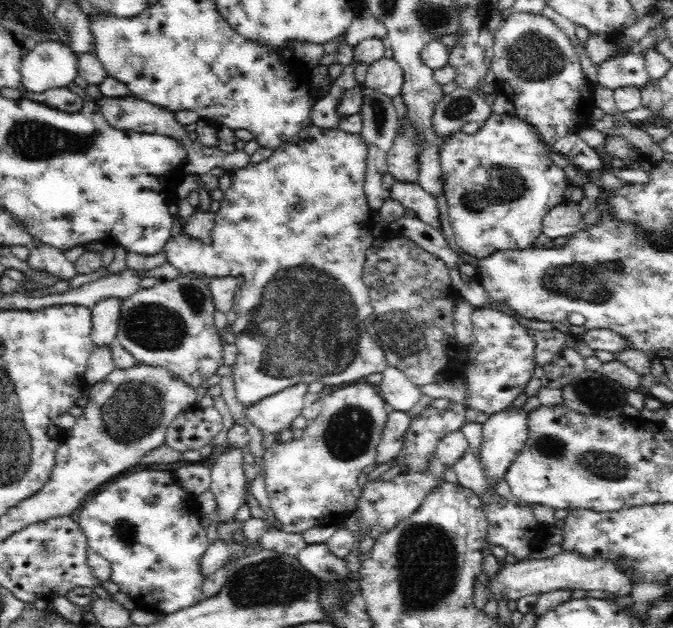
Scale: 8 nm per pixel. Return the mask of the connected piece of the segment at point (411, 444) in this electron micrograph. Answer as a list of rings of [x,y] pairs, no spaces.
[[[442,398],[442,400],[433,400],[419,413],[411,415],[408,428],[403,434],[403,443],[399,451],[390,460],[390,469],[398,468],[398,470],[404,470],[404,473],[407,471],[414,471],[414,473],[428,471],[433,466],[432,456],[434,456],[440,440],[448,433],[457,431],[464,424],[464,412],[466,412],[465,405]]]

